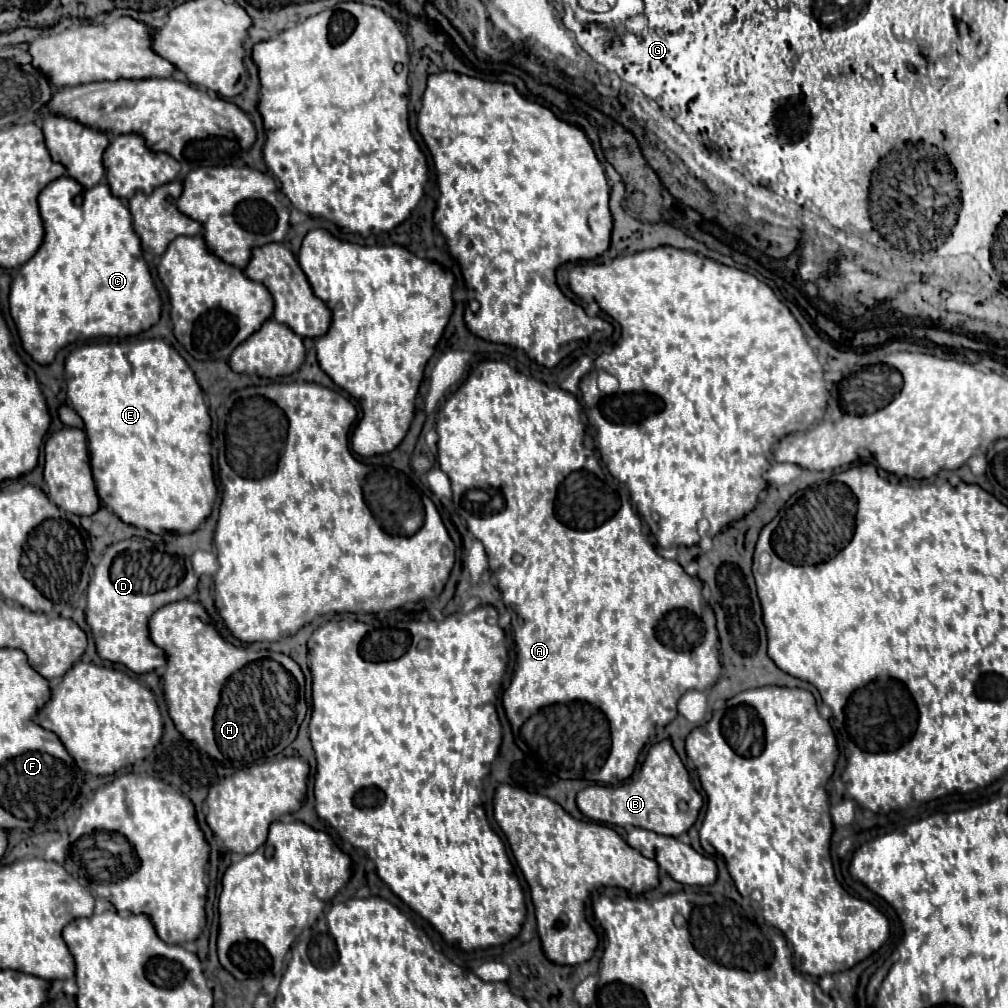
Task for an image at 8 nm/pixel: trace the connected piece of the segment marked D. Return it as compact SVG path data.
M131 537L107 549L87 593L87 623L91 625L97 653L111 663L123 663L133 673L147 673L167 665L163 649L149 639L149 617L167 603L189 599L199 577L183 551L171 549L165 541Z

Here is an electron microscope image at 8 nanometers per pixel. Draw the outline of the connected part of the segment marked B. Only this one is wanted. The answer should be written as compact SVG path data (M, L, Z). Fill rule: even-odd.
M663 739L649 749L641 765L641 773L635 781L621 783L621 787L591 785L577 793L577 805L583 815L597 823L621 827L633 825L649 831L659 831L659 835L679 837L695 823L703 805L703 797L693 787L689 773L681 763L681 757L673 749L671 739Z

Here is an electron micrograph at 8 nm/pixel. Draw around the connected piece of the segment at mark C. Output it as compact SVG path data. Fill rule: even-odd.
M63 175L55 181L51 181L39 195L39 211L41 211L41 219L43 219L43 227L45 227L45 239L39 247L39 251L19 269L19 275L15 277L13 285L11 285L11 293L9 293L9 311L11 311L11 317L13 321L17 323L17 331L19 331L19 337L21 337L21 343L25 347L25 351L41 365L47 365L55 359L55 353L77 341L79 337L85 337L85 339L91 339L91 337L127 337L127 335L137 335L149 327L153 327L159 317L161 317L161 297L159 297L159 291L153 283L153 277L151 277L151 271L149 271L149 265L145 263L143 259L143 251L141 251L141 239L135 235L133 231L133 225L131 225L131 213L129 209L123 205L123 201L119 197L115 197L109 189L107 183L97 183L95 187L91 189L85 189L81 183L77 183L75 179L71 179L69 175ZM79 195L83 195L83 201L77 203Z

